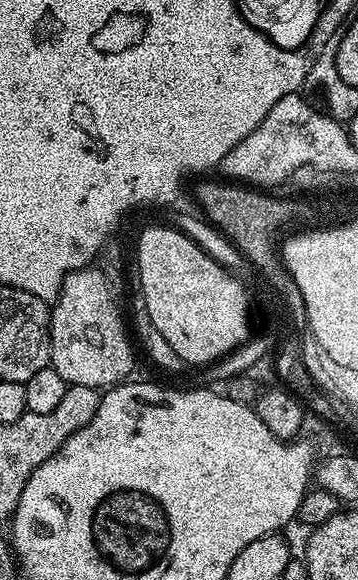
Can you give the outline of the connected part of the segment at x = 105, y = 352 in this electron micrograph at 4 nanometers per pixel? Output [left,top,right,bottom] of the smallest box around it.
[49,267,133,391]

